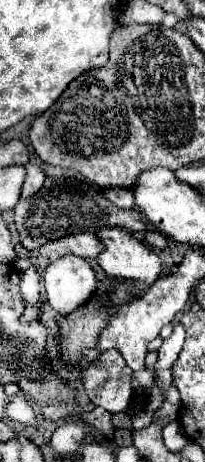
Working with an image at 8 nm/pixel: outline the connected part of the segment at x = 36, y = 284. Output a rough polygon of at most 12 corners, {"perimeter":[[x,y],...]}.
{"perimeter":[[33,266],[20,273],[25,305],[35,306],[40,316],[40,276]]}

